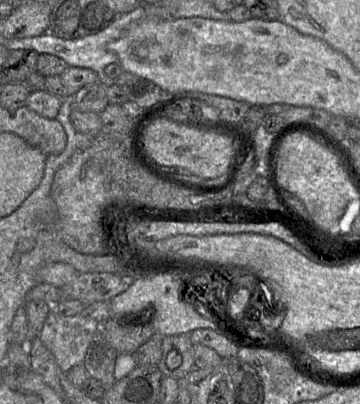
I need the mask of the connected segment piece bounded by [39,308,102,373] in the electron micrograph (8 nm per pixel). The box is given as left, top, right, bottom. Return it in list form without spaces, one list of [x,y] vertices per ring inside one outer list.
[[[52,308],[39,338],[52,353],[62,372],[66,373],[75,365],[83,363],[101,324],[87,315],[63,316]]]

